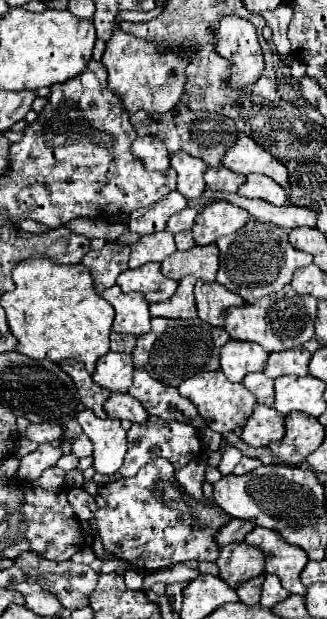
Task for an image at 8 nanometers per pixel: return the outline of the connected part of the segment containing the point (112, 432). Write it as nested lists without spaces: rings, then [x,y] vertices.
[[[90,409],[78,413],[76,419],[94,445],[92,467],[96,473],[114,475],[122,467],[126,455],[126,431],[120,419],[98,419]]]

